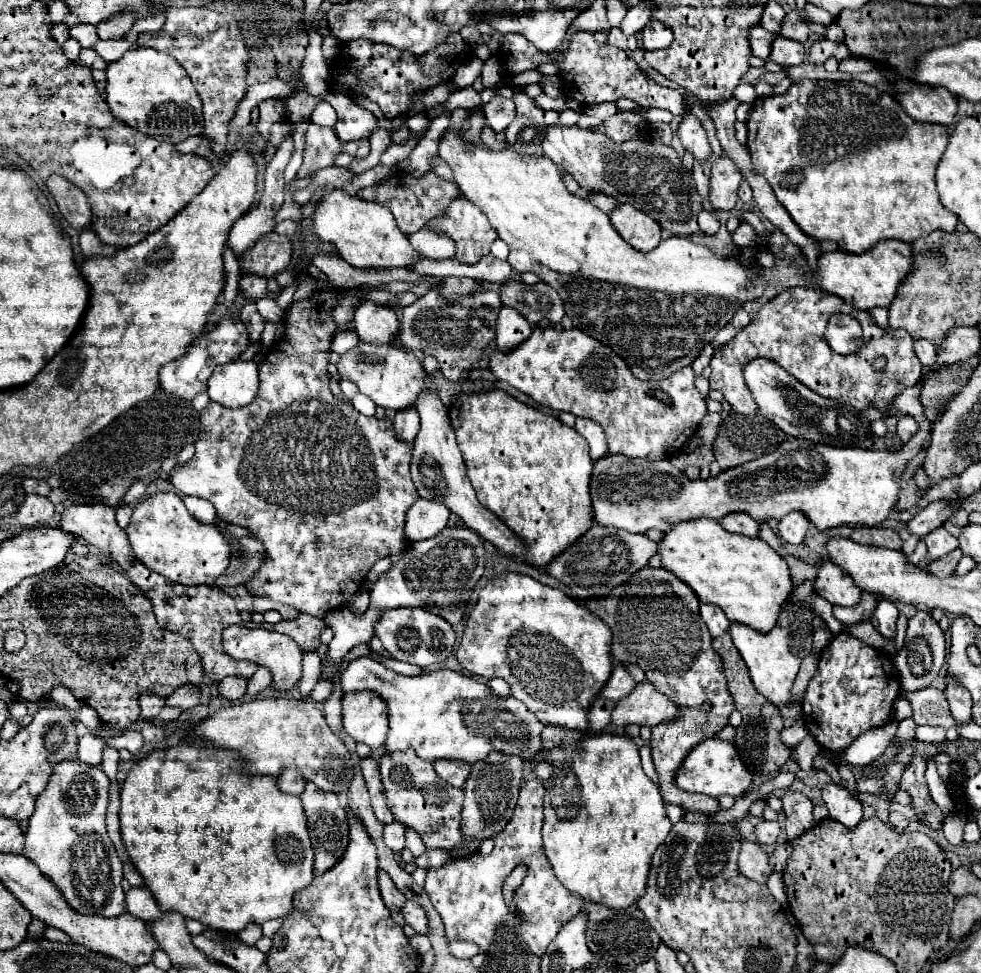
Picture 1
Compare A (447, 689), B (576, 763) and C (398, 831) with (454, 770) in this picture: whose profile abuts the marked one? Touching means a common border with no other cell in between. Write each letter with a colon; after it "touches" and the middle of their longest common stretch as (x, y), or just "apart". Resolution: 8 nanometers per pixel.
A: touches (452, 760)
B: apart
C: apart

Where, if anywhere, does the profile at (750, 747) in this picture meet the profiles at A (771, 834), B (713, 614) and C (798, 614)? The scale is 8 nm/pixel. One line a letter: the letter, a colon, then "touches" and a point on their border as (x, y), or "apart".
A: apart
B: touches (720, 634)
C: touches (749, 673)

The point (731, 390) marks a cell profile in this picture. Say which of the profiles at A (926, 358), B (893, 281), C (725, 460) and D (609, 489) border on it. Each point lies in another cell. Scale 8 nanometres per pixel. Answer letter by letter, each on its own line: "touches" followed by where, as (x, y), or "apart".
A: touches (917, 354)
B: touches (842, 300)
C: touches (745, 415)
D: touches (900, 393)

